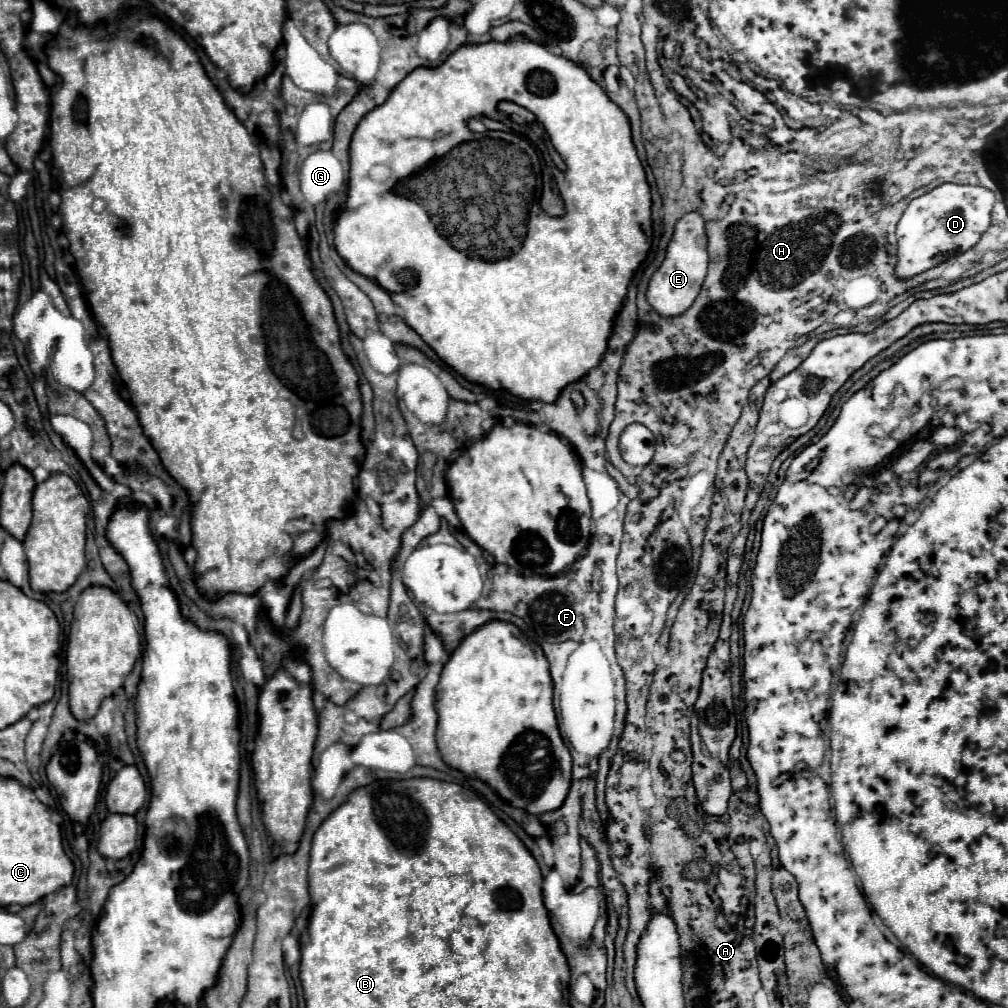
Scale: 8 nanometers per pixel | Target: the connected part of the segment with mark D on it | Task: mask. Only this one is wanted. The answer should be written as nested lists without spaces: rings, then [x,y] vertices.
[[[942,184],[932,192],[914,198],[904,210],[898,226],[898,276],[912,278],[928,268],[946,262],[954,252],[972,248],[990,226],[990,212],[996,198],[994,192],[982,186]]]

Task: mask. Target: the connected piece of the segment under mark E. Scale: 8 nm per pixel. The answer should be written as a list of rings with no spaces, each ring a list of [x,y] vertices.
[[[688,212],[676,222],[674,234],[666,246],[664,262],[648,280],[648,290],[646,290],[648,304],[660,316],[678,316],[678,312],[686,312],[686,308],[690,308],[690,304],[700,292],[706,268],[708,268],[708,252],[706,252],[704,220],[698,212]]]

